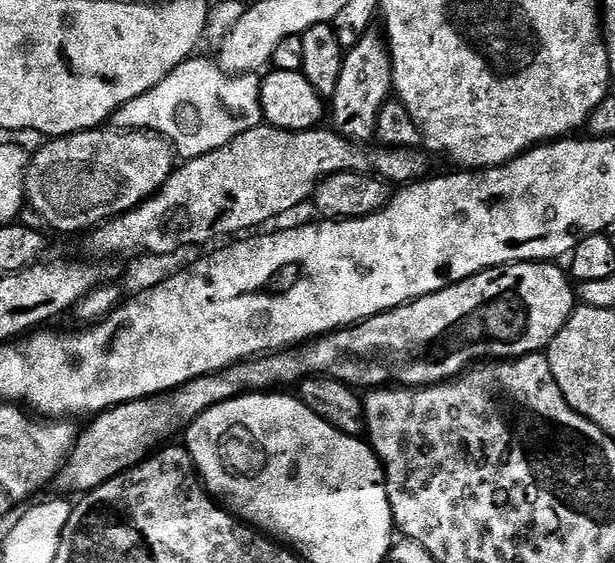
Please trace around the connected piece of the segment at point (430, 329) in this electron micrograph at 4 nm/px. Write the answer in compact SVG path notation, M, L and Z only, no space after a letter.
M525 262L503 264L501 268L487 268L485 272L474 274L457 284L449 284L434 294L411 300L400 308L380 312L369 320L352 325L351 328L340 328L326 336L317 336L299 350L281 350L242 360L222 369L221 372L199 376L197 380L183 384L167 394L147 400L131 400L129 404L109 408L107 412L99 413L85 432L83 429L79 433L76 445L72 447L71 454L60 470L58 485L60 484L64 492L93 492L107 480L113 480L129 468L135 468L158 446L155 444L175 432L183 433L188 425L194 423L215 404L233 400L236 396L276 390L279 389L276 388L279 384L295 385L305 378L323 378L337 380L353 390L375 390L385 386L427 388L429 384L443 384L456 379L461 372L473 367L477 362L515 360L517 356L543 353L552 343L552 339L560 333L565 322L572 317L578 304L578 296L569 273L565 269L563 272L562 269L555 268L556 266L552 262Z

